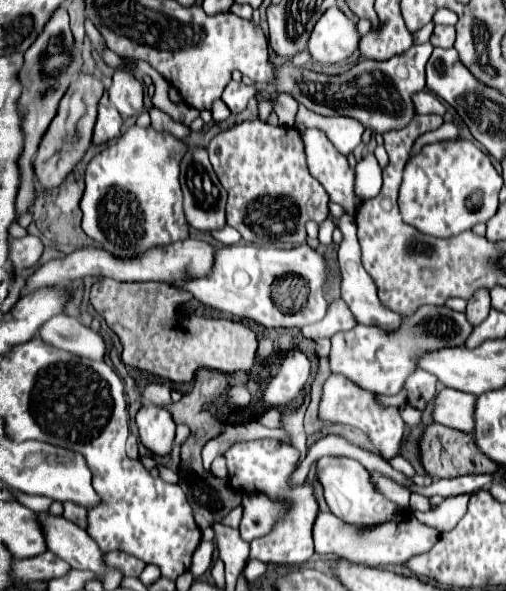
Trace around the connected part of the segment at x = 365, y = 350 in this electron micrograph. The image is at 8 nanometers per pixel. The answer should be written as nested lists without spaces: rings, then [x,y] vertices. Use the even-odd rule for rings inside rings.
[[[423,305],[415,315],[403,317],[401,331],[391,335],[379,331],[379,327],[361,327],[361,325],[349,331],[335,333],[331,337],[331,353],[329,353],[331,373],[347,377],[361,389],[383,395],[395,395],[401,391],[407,375],[415,371],[415,363],[411,363],[411,355],[415,355],[415,351],[427,351],[427,347],[431,349],[459,347],[467,341],[471,331],[473,327],[467,323],[467,317],[463,313],[451,311],[449,307]]]

